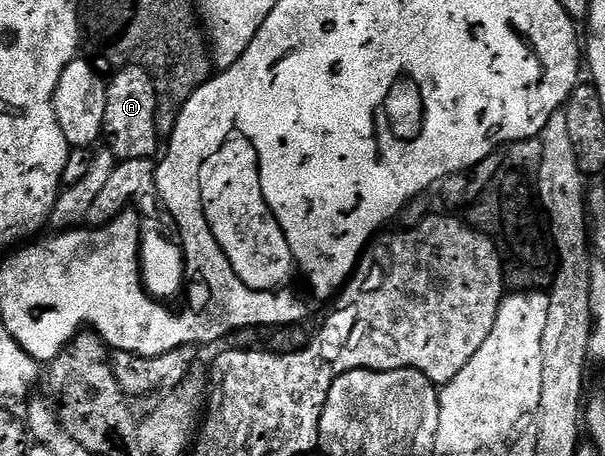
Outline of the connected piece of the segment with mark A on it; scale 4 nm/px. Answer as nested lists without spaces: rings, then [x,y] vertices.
[[[121,66],[114,74],[113,81],[111,79],[108,81],[105,93],[107,114],[103,136],[113,155],[118,161],[153,160],[158,155],[157,140],[159,141],[157,91],[148,70],[140,66]]]

